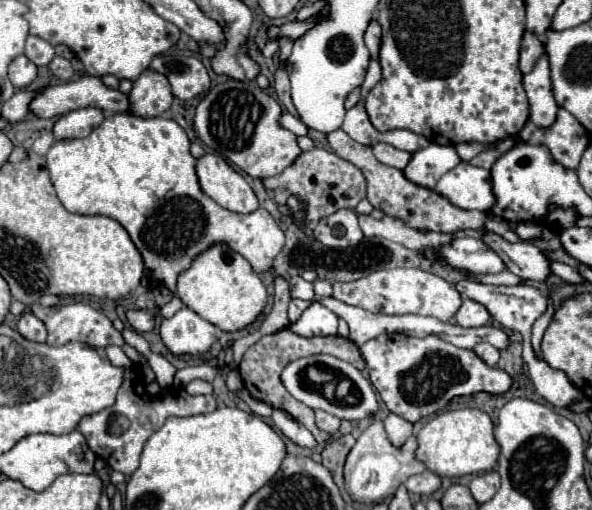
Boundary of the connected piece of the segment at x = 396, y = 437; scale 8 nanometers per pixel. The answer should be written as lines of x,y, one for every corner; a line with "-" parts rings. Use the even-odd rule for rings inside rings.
389,414
383,424
393,446
403,446
403,442
415,434
415,424
407,422
405,418
399,418
397,414

